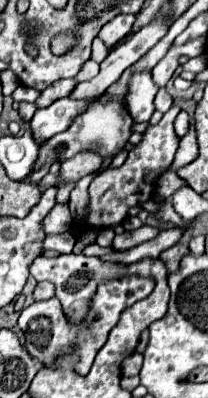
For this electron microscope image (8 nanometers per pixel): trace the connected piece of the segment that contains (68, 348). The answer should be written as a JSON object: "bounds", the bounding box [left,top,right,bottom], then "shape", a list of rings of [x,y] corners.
{"bounds":[18,276,156,374],"shape":[[[122,276],[122,278],[108,280],[108,282],[100,282],[94,296],[90,298],[88,314],[84,316],[80,324],[68,322],[58,298],[30,304],[28,308],[20,312],[20,318],[18,318],[18,326],[26,336],[28,354],[48,368],[54,368],[56,362],[64,354],[76,354],[78,356],[78,362],[74,366],[76,374],[88,374],[96,352],[106,344],[108,332],[118,324],[120,314],[134,302],[146,298],[154,290],[154,286],[156,286],[154,278],[140,278],[140,276]]]}

